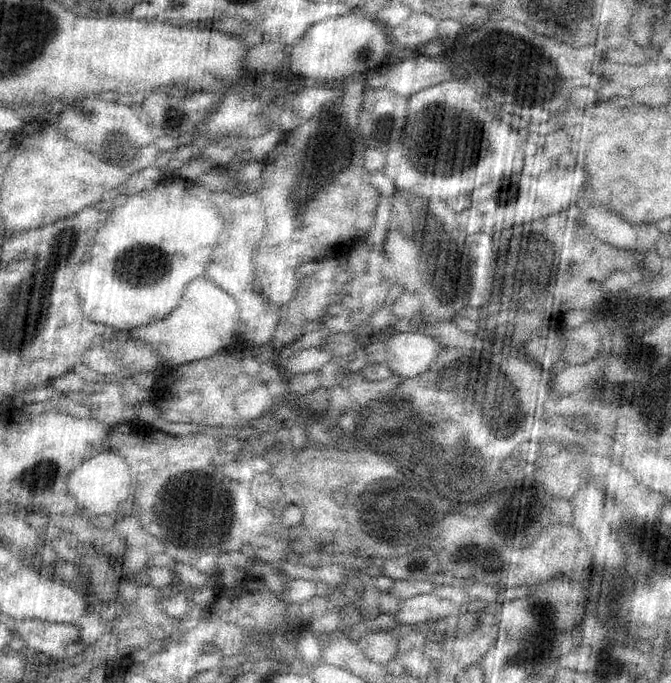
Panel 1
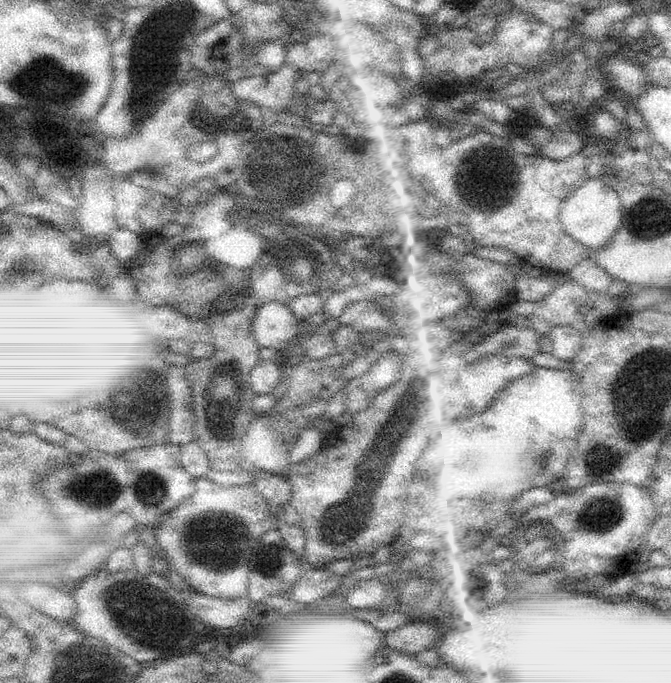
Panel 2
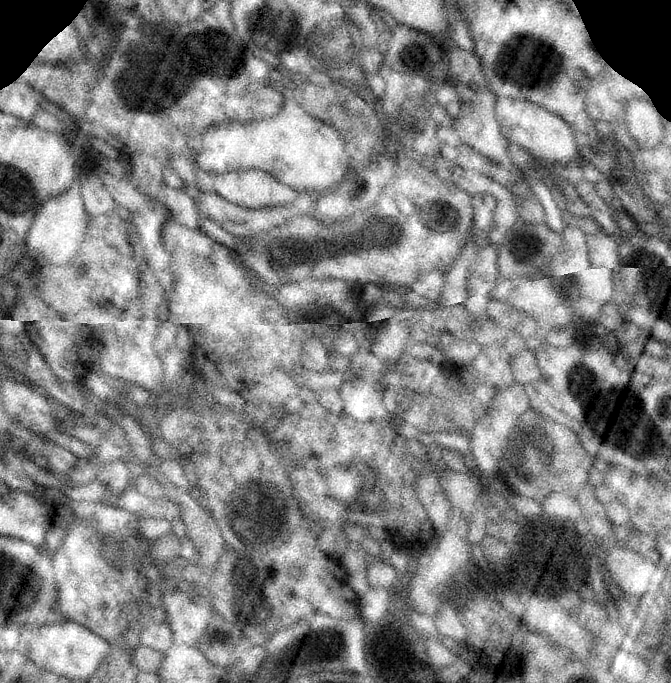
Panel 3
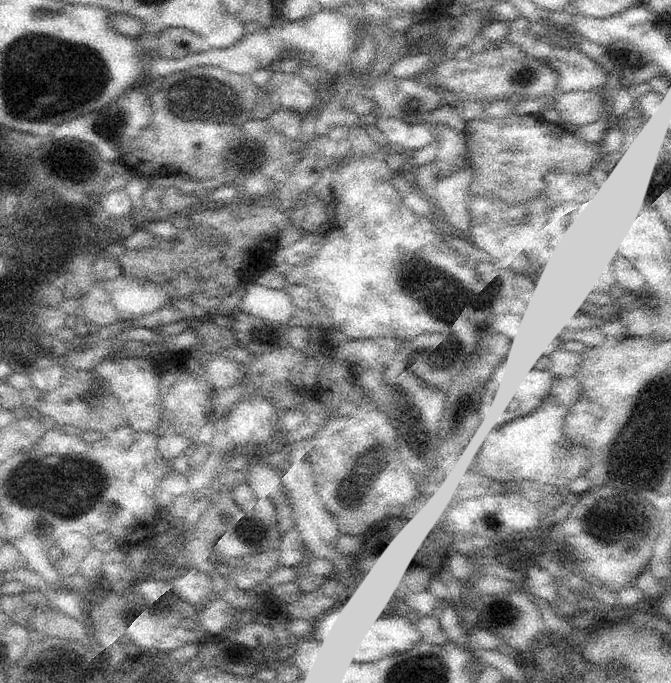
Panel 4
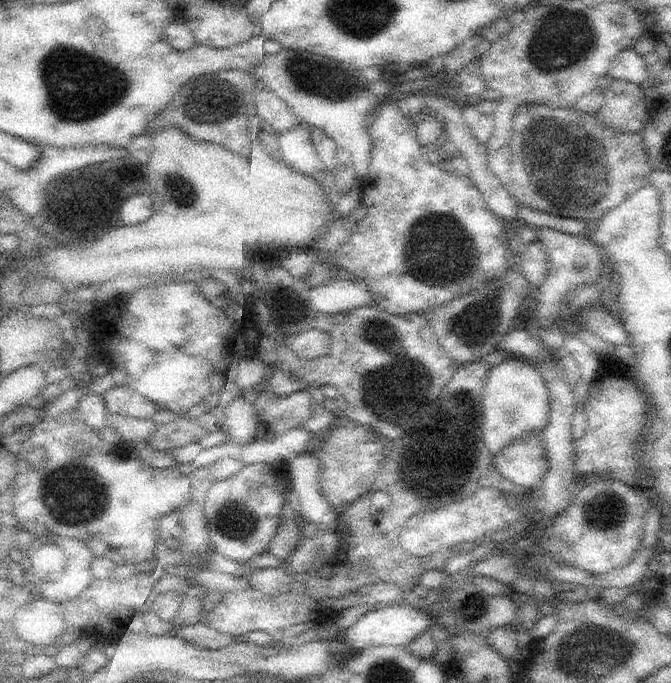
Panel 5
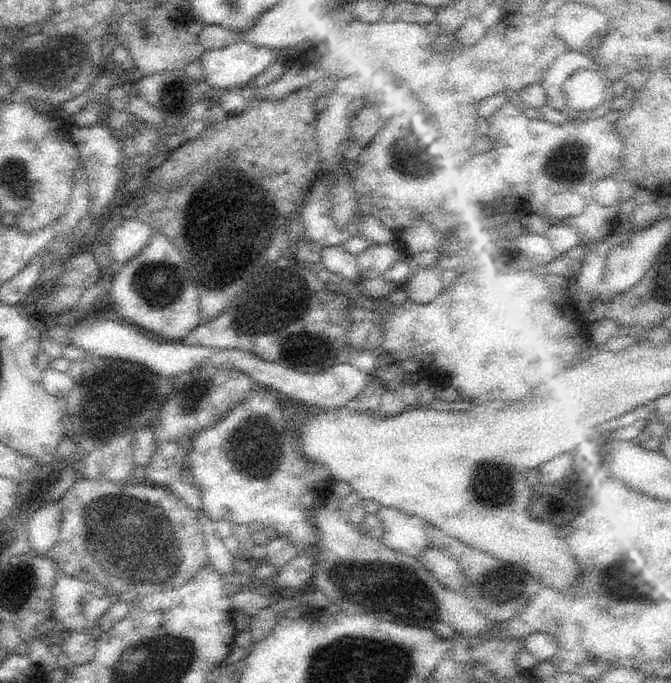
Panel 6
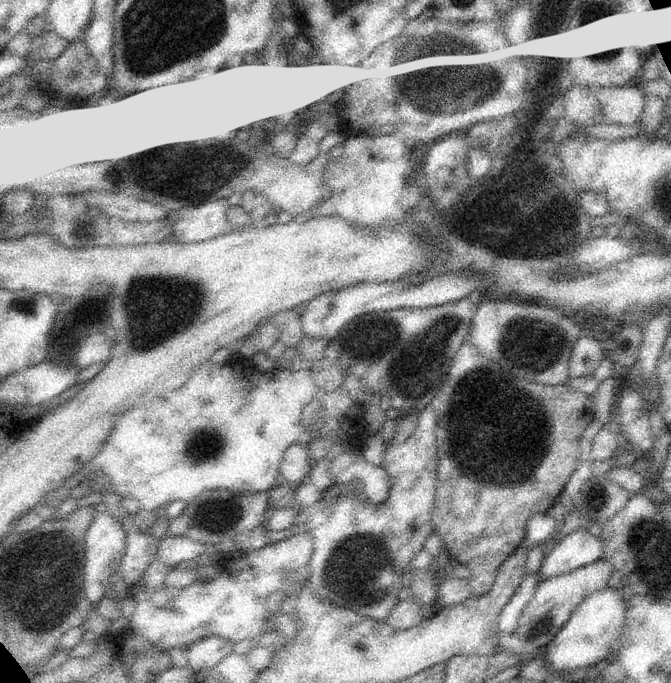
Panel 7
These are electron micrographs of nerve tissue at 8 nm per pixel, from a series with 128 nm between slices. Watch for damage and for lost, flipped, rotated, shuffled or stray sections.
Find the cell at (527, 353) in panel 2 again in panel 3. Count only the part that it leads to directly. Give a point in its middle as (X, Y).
(242, 221)

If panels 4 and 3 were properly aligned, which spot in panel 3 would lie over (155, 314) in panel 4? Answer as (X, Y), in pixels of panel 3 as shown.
(434, 466)

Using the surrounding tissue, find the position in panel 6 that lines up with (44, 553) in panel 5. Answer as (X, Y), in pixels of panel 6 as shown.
(589, 97)

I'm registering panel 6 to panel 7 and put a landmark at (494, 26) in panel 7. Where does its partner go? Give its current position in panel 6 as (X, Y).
(58, 557)

